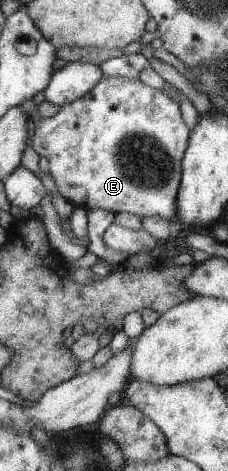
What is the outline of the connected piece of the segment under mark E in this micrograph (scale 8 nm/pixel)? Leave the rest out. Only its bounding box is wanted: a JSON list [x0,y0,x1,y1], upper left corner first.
[29,77,190,220]

